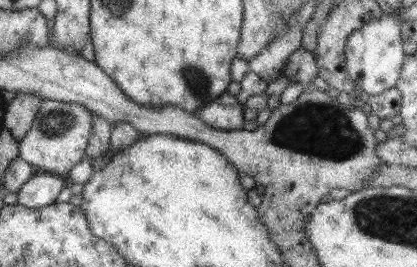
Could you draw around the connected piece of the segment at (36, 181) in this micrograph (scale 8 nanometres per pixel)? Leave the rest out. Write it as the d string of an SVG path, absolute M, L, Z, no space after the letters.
M51 173L31 175L16 192L17 204L25 208L43 208L54 203L58 192L66 186L64 176Z

